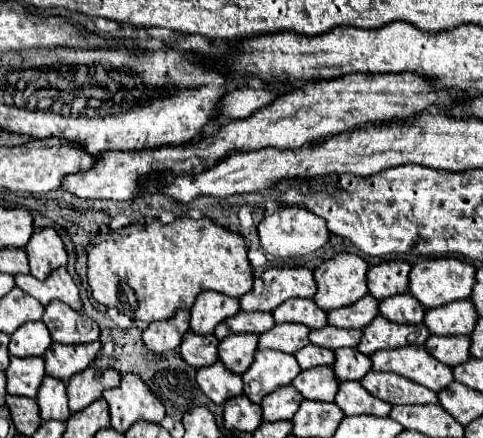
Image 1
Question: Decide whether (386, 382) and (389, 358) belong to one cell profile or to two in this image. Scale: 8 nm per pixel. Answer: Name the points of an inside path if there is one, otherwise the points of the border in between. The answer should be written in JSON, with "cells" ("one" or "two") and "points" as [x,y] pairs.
{"cells":"two","points":[[372,370],[398,373],[402,377],[407,377],[437,392]]}

